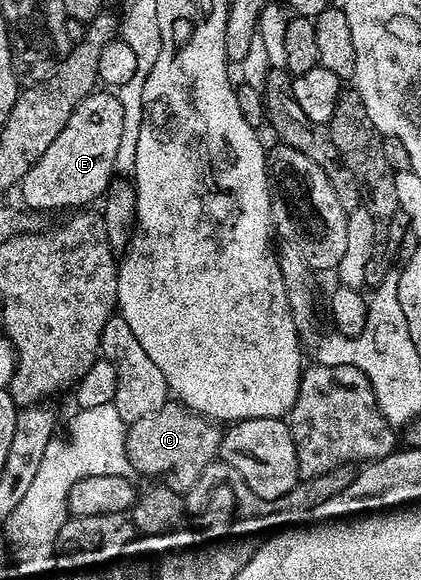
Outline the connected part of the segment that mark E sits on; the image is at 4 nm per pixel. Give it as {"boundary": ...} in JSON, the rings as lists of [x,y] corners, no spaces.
{"boundary":[[[96,92],[91,94],[69,116],[69,124],[61,128],[57,140],[45,148],[45,156],[33,164],[33,168],[23,177],[21,191],[23,190],[23,202],[27,206],[32,206],[35,210],[63,210],[66,206],[71,208],[83,208],[86,202],[91,202],[94,198],[102,199],[106,195],[108,186],[113,181],[116,173],[115,161],[117,160],[117,148],[121,144],[121,132],[125,124],[125,116],[121,108],[121,100],[115,92]]]}

